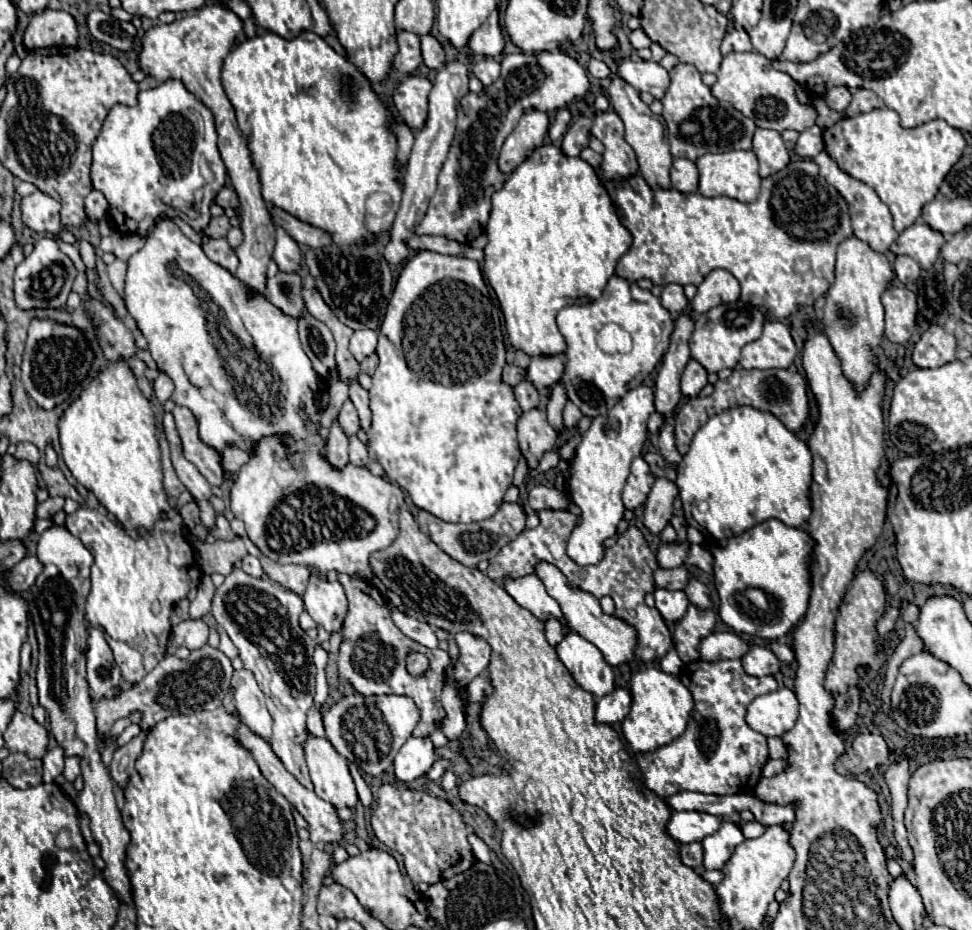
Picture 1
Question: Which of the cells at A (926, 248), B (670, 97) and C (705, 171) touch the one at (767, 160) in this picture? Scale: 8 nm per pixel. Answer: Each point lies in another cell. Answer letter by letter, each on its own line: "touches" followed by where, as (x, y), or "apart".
A: apart
B: touches (751, 138)
C: touches (758, 163)

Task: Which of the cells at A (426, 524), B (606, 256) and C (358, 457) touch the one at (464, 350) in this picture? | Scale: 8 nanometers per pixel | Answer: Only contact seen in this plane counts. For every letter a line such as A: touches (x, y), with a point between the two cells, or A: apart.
A: touches (458, 522)
B: touches (486, 280)
C: touches (367, 451)

